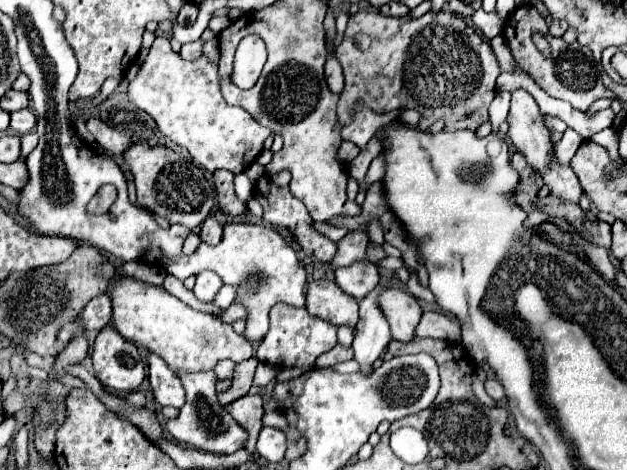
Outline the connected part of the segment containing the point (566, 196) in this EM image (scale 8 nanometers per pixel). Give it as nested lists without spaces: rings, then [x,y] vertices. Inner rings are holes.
[[[553,161],[553,167],[549,173],[545,173],[543,181],[549,187],[551,197],[557,197],[557,199],[563,199],[569,203],[579,203],[579,199],[583,195],[579,179],[575,177],[575,173],[569,165],[561,167],[557,161]]]

